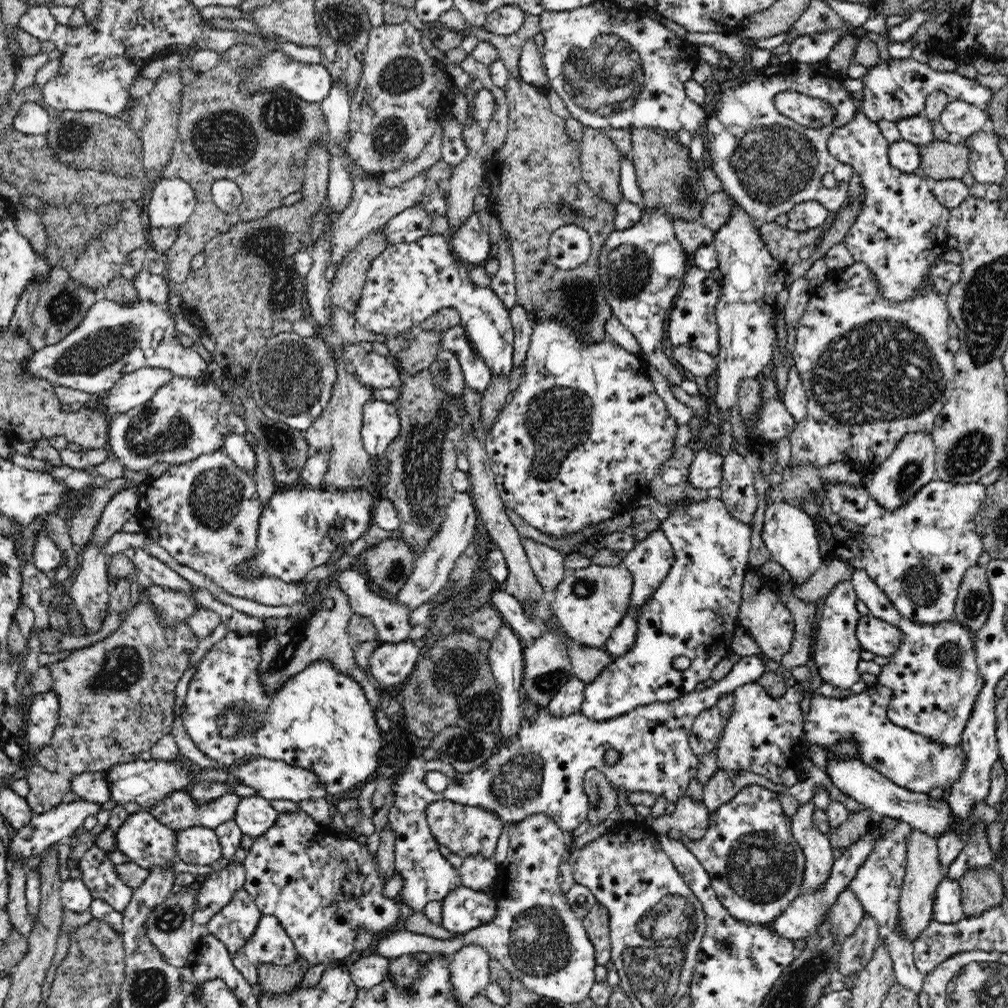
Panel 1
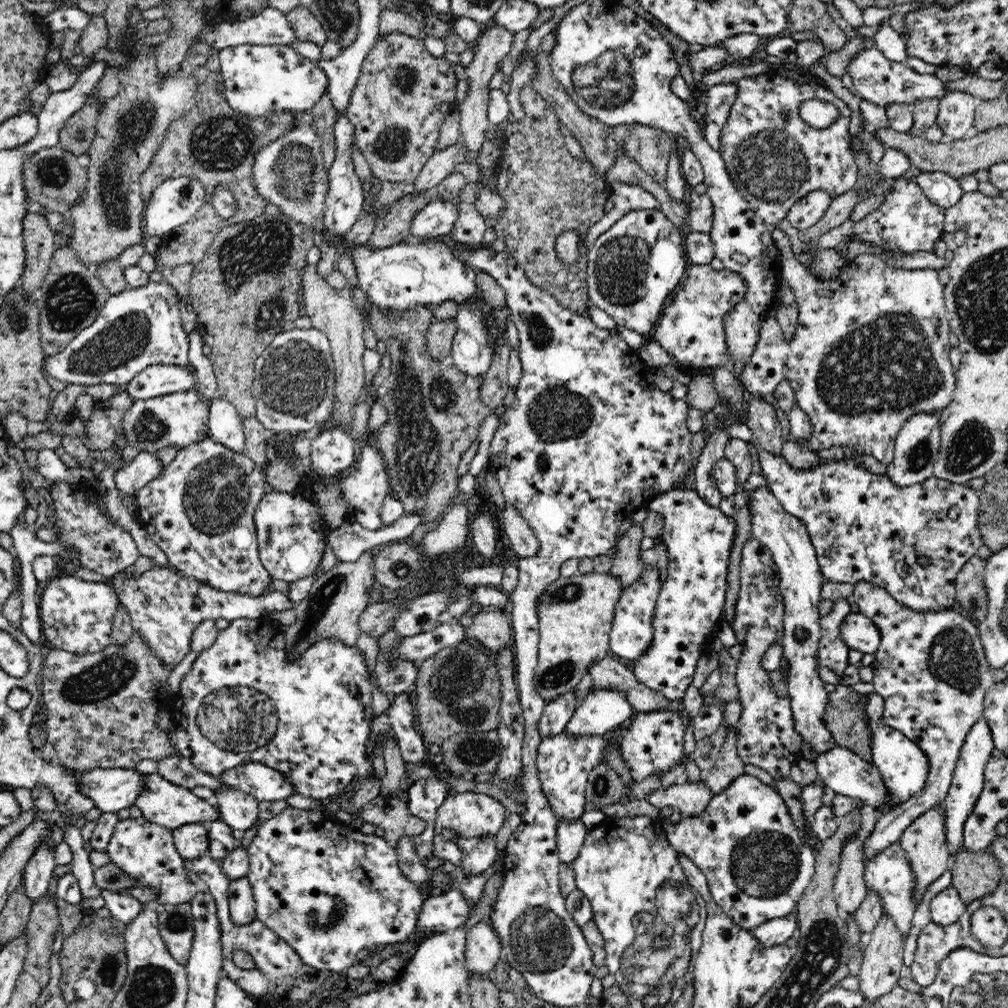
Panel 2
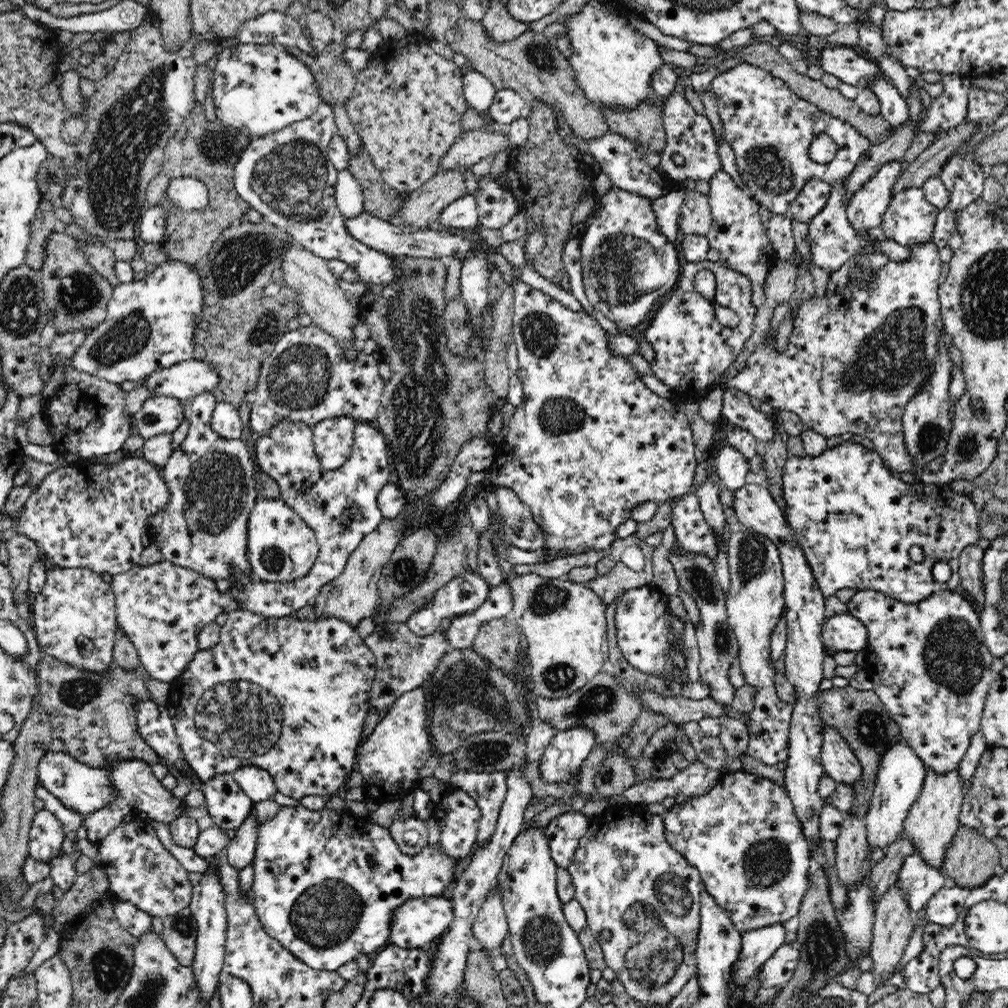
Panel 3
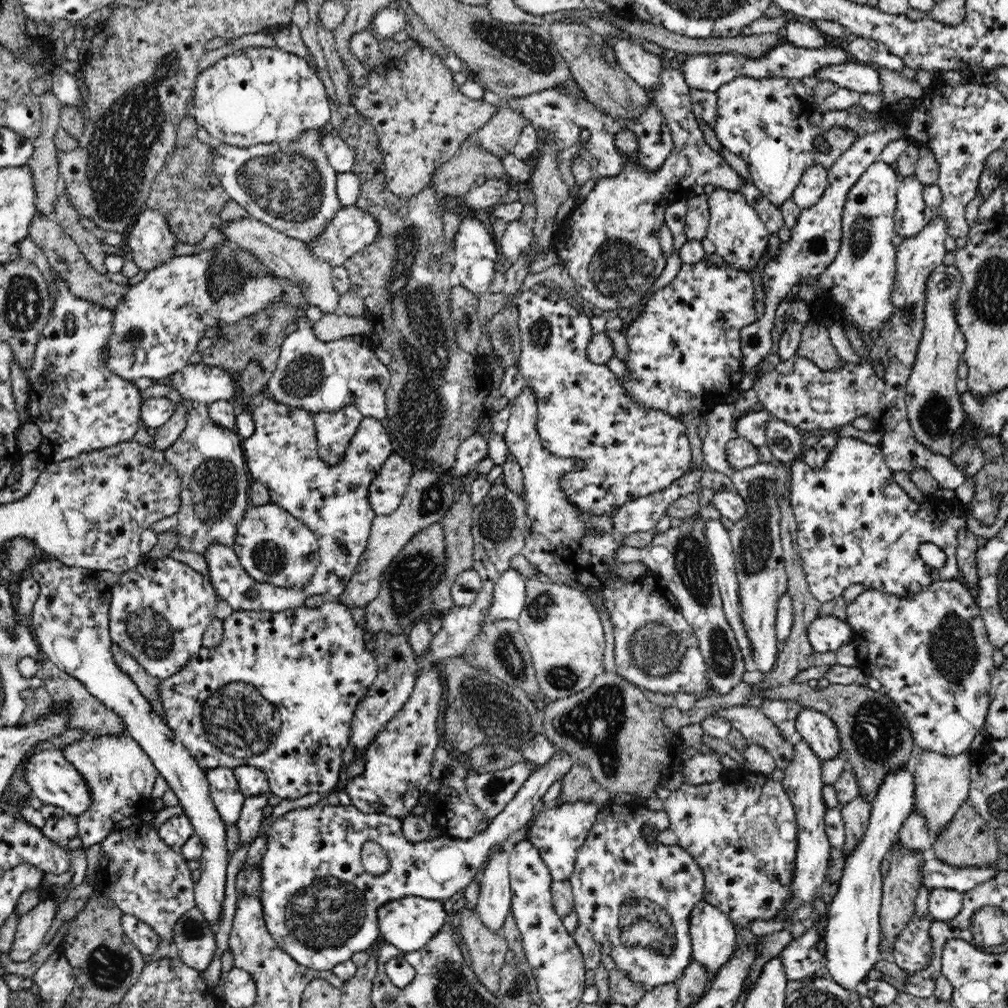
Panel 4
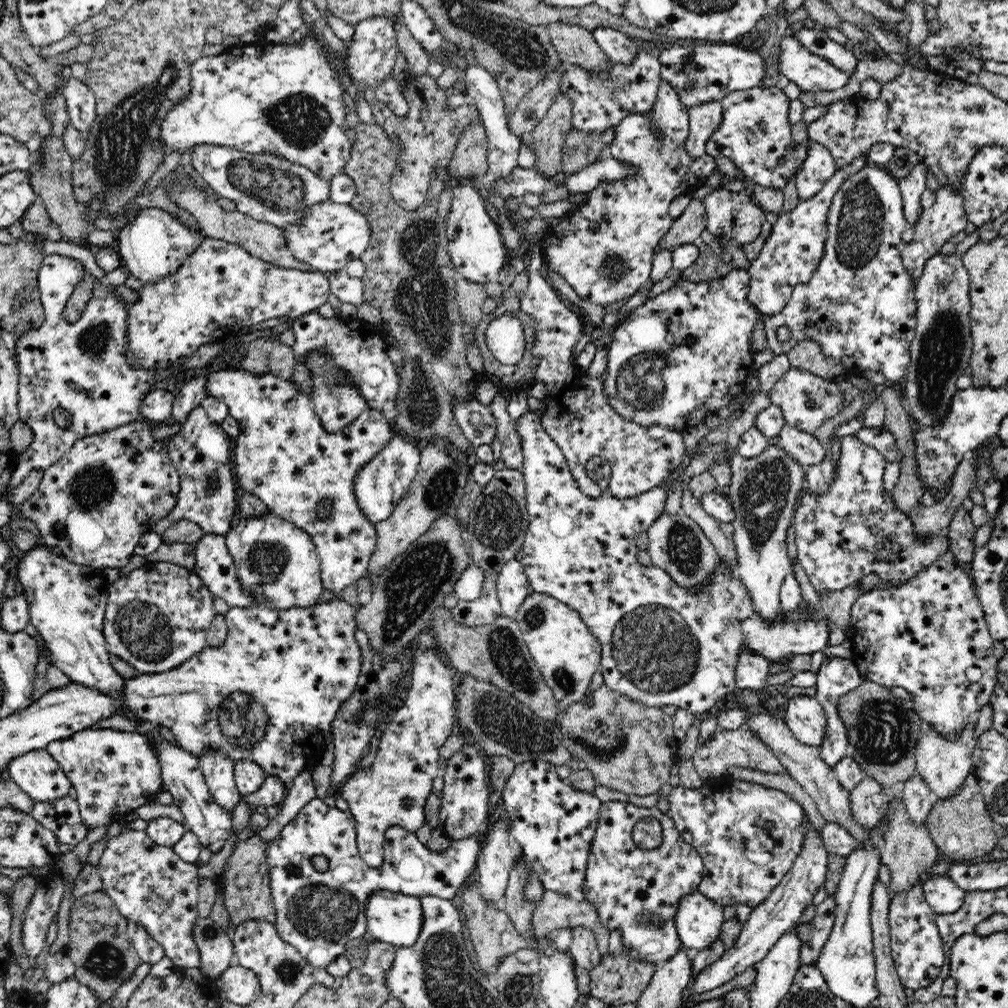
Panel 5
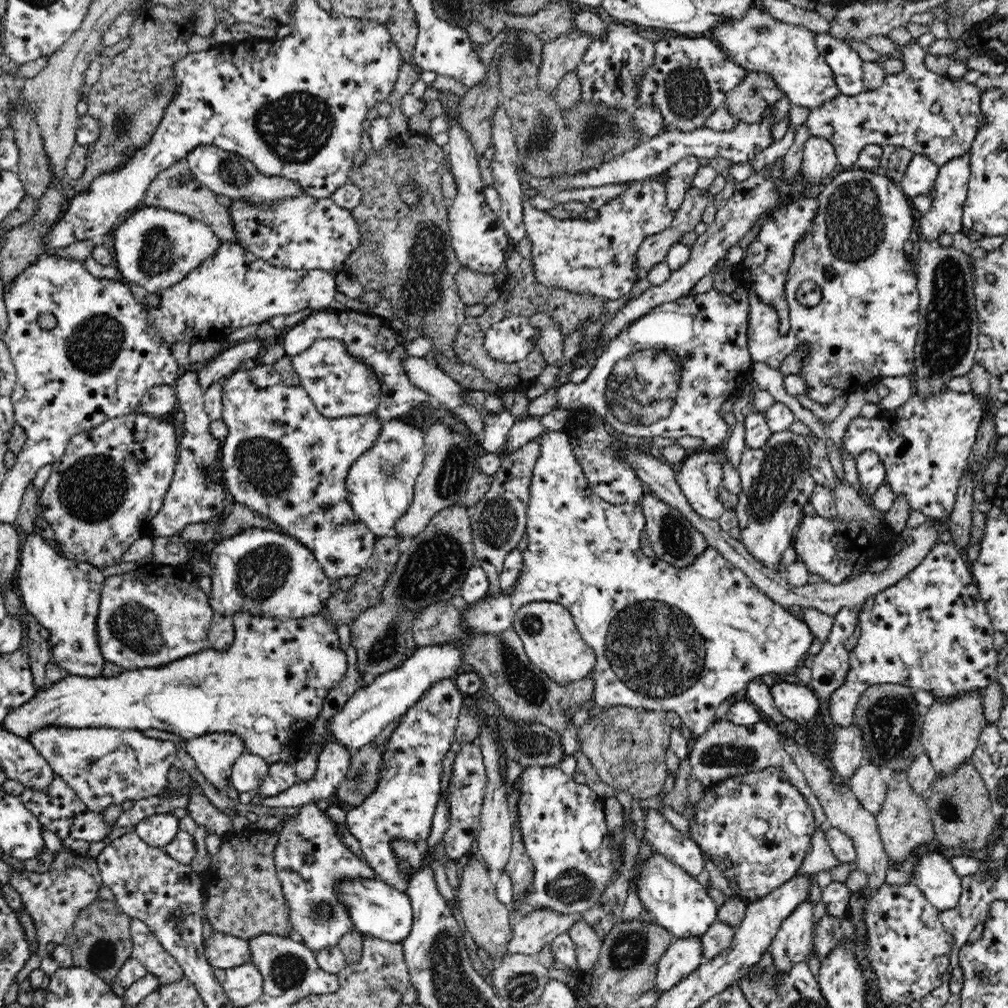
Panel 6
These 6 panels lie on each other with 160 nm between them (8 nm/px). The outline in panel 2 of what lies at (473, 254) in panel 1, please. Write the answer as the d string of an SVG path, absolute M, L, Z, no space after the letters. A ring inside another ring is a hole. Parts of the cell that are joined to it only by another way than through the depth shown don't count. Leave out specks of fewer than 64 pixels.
M473 206L466 207L458 222L454 225L452 232L447 238L451 242L461 244L461 246L469 246L470 248L478 248L485 245L484 232L486 232L486 222Z

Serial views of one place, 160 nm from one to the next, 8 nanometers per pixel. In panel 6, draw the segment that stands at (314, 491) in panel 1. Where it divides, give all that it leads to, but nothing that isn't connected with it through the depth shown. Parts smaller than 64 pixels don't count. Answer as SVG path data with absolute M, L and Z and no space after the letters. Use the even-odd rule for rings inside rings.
M249 528L229 539L222 539L215 548L212 548L208 560L211 567L212 586L210 593L206 593L208 603L214 614L231 620L234 620L236 614L272 620L290 618L300 620L300 618L319 615L332 596L331 580L328 579L313 553L288 534L282 535L272 530Z

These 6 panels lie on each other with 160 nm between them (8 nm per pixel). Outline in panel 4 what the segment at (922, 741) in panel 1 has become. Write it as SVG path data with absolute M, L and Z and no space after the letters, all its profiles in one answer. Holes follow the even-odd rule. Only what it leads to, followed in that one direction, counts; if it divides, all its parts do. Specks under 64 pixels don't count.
M907 768L892 771L883 780L876 796L871 799L872 808L868 829L863 838L859 840L858 846L855 846L854 850L845 856L838 890L828 904L824 922L825 965L830 978L852 993L858 993L858 984L872 977L870 970L875 968L876 963L881 960L879 916L883 877L880 873L880 865L882 860L888 857L890 848L914 804L913 774Z

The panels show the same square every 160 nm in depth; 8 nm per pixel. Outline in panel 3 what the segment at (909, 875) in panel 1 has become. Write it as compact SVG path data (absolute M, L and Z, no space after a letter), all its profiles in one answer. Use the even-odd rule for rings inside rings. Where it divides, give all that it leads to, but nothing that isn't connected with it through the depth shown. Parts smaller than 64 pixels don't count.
M926 766L922 790L912 805L910 812L903 822L903 834L913 842L920 855L928 864L942 868L942 858L946 848L954 839L960 824L960 813L968 786L961 779L959 768L952 768L948 772L936 772Z

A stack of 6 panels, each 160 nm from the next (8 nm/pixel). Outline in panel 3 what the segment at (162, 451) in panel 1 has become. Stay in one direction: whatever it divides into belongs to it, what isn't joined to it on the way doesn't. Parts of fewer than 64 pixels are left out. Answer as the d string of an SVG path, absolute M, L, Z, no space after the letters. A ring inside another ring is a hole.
M164 395L150 397L132 415L132 423L145 440L166 432L170 434L184 420L187 405L188 403Z

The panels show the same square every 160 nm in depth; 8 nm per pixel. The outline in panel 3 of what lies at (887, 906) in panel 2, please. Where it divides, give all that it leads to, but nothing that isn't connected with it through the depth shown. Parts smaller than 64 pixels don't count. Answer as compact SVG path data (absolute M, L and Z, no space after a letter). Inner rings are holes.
M920 855L905 858L897 884L905 892L913 914L924 907L930 897L945 886L953 884L949 876L942 875L940 867L928 864Z

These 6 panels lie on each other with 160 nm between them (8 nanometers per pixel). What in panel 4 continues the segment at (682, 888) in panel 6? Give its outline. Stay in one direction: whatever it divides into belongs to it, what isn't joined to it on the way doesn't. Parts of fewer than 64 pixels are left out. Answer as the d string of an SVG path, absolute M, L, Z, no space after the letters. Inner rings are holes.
M704 900L694 904L688 923L693 960L700 961L707 968L711 982L736 948L739 938L735 923L717 906Z

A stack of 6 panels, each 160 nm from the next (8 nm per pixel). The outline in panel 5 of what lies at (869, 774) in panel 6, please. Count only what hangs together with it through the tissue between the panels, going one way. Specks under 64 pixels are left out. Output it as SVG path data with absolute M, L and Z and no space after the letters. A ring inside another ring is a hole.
M866 775L852 788L850 804L854 818L862 827L874 829L888 808L888 799L883 786Z

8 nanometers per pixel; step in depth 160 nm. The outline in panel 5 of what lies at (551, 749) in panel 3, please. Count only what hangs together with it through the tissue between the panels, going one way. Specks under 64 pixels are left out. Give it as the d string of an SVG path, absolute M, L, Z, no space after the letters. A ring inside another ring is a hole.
M314 797L302 810L286 823L277 838L269 842L267 863L271 882L271 895L276 909L275 925L279 937L288 944L295 946L298 952L314 967L325 969L330 960L344 954L347 943L354 938L367 938L366 915L364 906L372 892L390 890L406 896L438 896L444 901L450 901L470 878L476 868L480 844L485 836L482 829L476 836L457 841L450 841L446 851L437 854L423 845L412 832L399 827L388 828L385 834L383 863L372 870L356 851L354 815L349 810L341 811L338 807L327 806L322 799ZM312 856L325 856L328 859L328 869L318 871L312 867Z

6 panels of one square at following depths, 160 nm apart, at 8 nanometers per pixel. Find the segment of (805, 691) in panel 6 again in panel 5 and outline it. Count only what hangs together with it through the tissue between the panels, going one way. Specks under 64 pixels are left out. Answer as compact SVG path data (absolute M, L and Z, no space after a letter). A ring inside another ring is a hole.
M793 696L785 705L785 723L808 746L820 746L826 732L826 713L815 697Z

